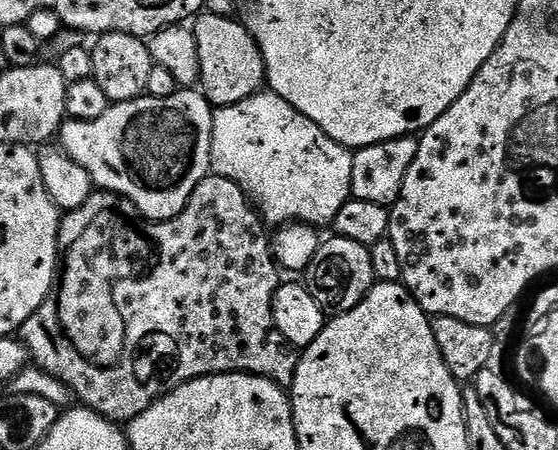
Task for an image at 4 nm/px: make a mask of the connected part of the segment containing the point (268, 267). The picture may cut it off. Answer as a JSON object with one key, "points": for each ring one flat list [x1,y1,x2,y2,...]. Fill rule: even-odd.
{"points":[[212,173,206,175,205,180,195,189,195,193,191,193,183,213,179,213,179,217,171,221,162,223,152,223,145,219,137,212,135,205,131,205,131,201,116,195,113,191,94,190,92,197,83,201,79,209,62,214,57,242,59,266,57,276,53,279,53,288,41,308,23,324,19,338,36,366,51,373,51,377,59,377,59,381,63,381,63,385,67,385,74,396,90,411,99,413,103,418,118,425,128,425,135,417,139,417,139,413,143,413,143,409,147,409,156,399,174,391,179,385,208,375,262,375,264,379,270,379,282,389,292,388,299,351,289,344,287,337,283,337,283,333,279,333,275,325,273,293,279,286,279,266,274,259,270,232,267,233,265,230,267,224,261,218,261,212,245,194,245,190,235,185,235,181,227,181,227,177,219,177]]}

